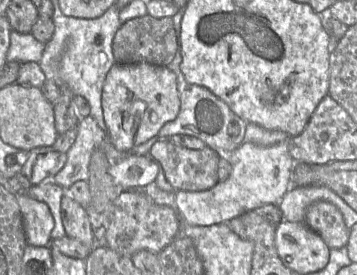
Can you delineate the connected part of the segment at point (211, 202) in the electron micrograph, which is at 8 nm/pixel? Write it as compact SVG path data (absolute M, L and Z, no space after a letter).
M288 140L272 146L242 143L228 155L232 165L229 178L206 191L176 191L175 201L181 218L189 225L210 226L231 219L263 205L279 204L291 188L291 174L296 161L289 152Z

